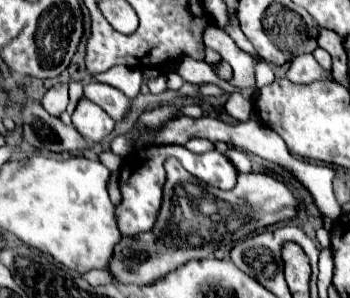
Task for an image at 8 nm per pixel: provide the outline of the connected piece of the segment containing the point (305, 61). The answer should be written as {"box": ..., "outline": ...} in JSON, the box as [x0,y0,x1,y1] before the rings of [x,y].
{"box":[286,53,332,83],"outline":[[[306,53],[292,61],[290,71],[286,73],[286,79],[292,83],[312,83],[316,79],[332,79],[332,75],[330,71],[324,71],[310,53]]]}

